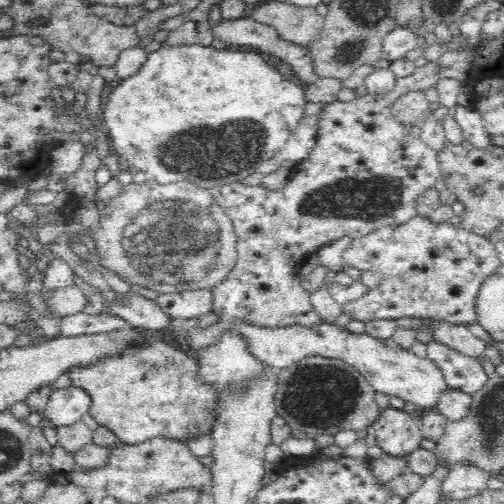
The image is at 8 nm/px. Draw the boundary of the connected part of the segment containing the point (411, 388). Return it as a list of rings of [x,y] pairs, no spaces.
[[[246,322],[238,323],[248,335],[250,349],[262,361],[278,371],[305,356],[320,355],[343,360],[356,367],[378,392],[399,396],[405,402],[416,404],[420,412],[436,408],[440,396],[450,390],[444,371],[430,357],[420,358],[411,350],[400,349],[390,344],[382,344],[369,334],[352,334],[346,328],[332,323],[320,324],[316,328],[290,326],[288,328],[265,328]]]

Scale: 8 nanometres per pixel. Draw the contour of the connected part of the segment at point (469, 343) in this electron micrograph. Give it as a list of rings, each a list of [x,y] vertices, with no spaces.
[[[436,321],[434,324],[434,339],[442,341],[454,350],[466,356],[476,357],[484,355],[487,344],[478,339],[467,326]]]

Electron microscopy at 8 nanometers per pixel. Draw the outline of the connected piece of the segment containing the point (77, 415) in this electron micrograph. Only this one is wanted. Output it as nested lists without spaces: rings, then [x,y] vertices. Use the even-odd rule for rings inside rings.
[[[70,385],[53,390],[42,415],[56,427],[70,426],[80,422],[84,414],[90,413],[91,404],[89,393],[83,388]]]

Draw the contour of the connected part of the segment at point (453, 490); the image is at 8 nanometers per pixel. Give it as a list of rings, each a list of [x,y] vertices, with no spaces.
[[[466,459],[456,461],[448,476],[443,480],[442,492],[445,499],[462,499],[487,490],[490,471]]]

